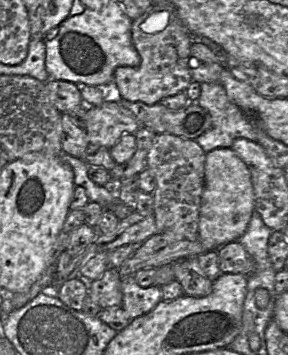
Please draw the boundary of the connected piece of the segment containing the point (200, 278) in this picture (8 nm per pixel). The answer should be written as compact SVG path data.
M196 257L180 259L171 264L175 280L180 283L185 295L200 298L211 294L213 281L201 270Z

